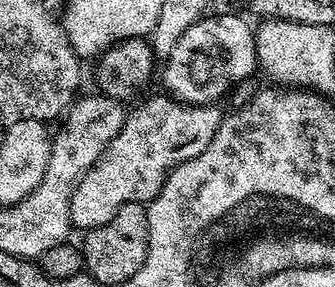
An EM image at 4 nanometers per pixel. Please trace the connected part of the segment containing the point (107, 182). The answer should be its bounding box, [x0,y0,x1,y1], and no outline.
[71,95,224,230]

